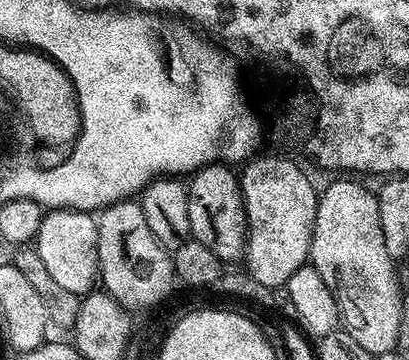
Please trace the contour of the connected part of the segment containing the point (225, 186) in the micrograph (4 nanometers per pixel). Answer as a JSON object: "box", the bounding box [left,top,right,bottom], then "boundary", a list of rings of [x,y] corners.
{"box":[186,163,246,263],"boundary":[[[215,163],[197,170],[189,178],[186,194],[188,195],[188,223],[190,237],[204,243],[212,255],[224,263],[230,263],[246,252],[246,204],[242,198],[242,182],[237,172],[233,173],[226,163]]]}

